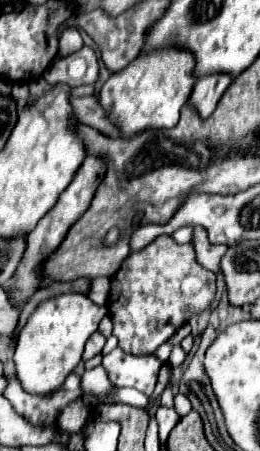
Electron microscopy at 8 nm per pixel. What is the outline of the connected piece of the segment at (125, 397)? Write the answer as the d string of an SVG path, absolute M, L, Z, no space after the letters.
M117 388L115 396L117 396L119 402L129 404L129 406L137 406L137 408L145 408L147 400L149 400L145 394L141 394L141 392L133 390L133 388Z

